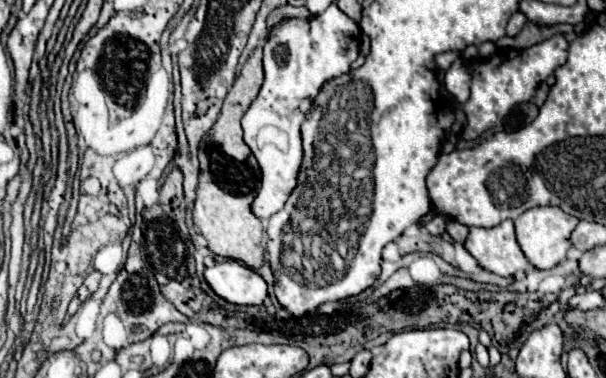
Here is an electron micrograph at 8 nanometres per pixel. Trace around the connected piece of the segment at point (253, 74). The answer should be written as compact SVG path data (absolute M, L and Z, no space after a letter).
M256 47L240 75L236 77L232 89L228 91L220 111L218 121L206 133L200 145L200 183L198 197L194 201L194 225L208 241L208 249L220 257L228 257L244 263L250 269L260 269L262 265L262 223L250 211L250 203L258 195L260 169L254 159L250 159L250 147L242 139L240 119L256 99L264 81L262 69L262 47Z

